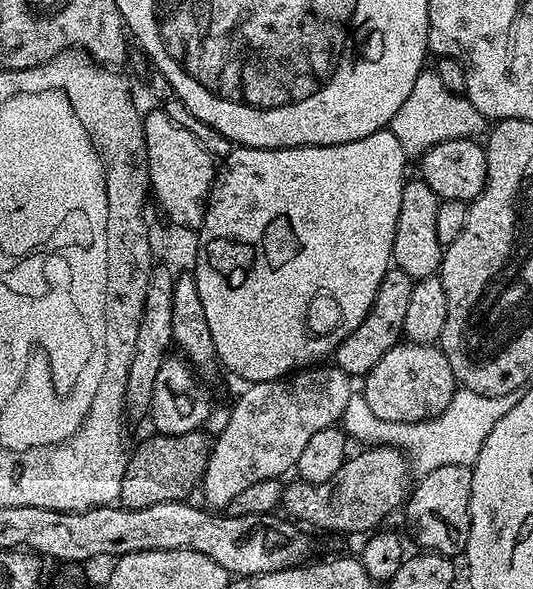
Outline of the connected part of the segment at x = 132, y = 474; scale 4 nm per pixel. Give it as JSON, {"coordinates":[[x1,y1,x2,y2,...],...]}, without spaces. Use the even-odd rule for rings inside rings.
{"coordinates":[[204,432,184,433,183,435,167,435,157,433,149,437,137,450,129,453,129,462,121,480,120,504,127,509,142,509,155,507,155,503,171,503,172,501,186,500,193,488,195,490,202,484,204,472,207,471,210,438,204,437]]}

